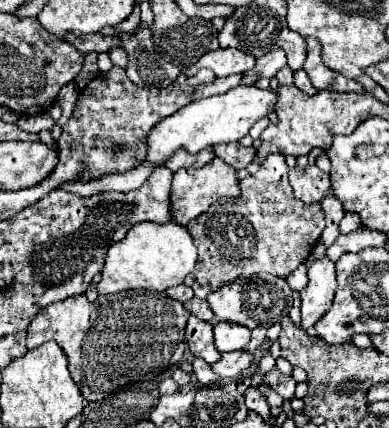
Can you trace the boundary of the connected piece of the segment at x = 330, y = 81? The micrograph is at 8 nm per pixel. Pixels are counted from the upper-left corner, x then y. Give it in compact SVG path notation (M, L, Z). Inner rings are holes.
M306 38L306 62L304 62L304 72L308 74L310 82L318 90L336 90L336 92L366 92L356 80L348 80L344 76L338 76L336 72L330 72L320 58L320 48L318 40Z

